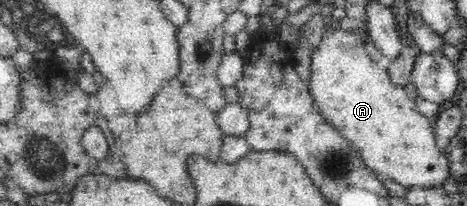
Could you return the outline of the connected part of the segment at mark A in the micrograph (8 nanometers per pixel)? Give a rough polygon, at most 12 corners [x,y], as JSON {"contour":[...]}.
{"contour":[[351,30],[314,48],[308,89],[361,163],[441,188],[431,122]]}

